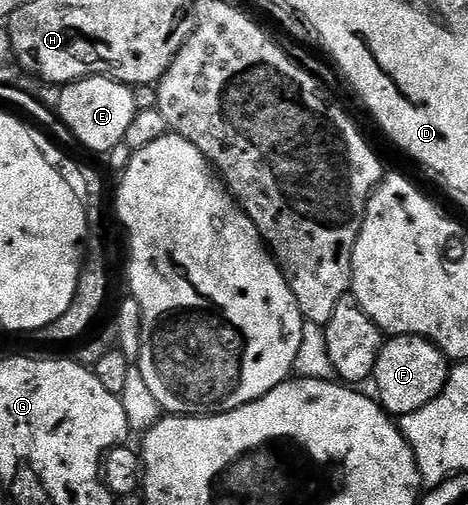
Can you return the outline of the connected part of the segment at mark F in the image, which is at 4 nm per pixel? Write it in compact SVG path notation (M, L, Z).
M392 336L384 343L377 358L373 385L379 391L377 399L384 412L398 418L413 414L413 410L421 410L421 406L429 406L447 385L448 375L447 357L430 340L422 340L419 336Z

